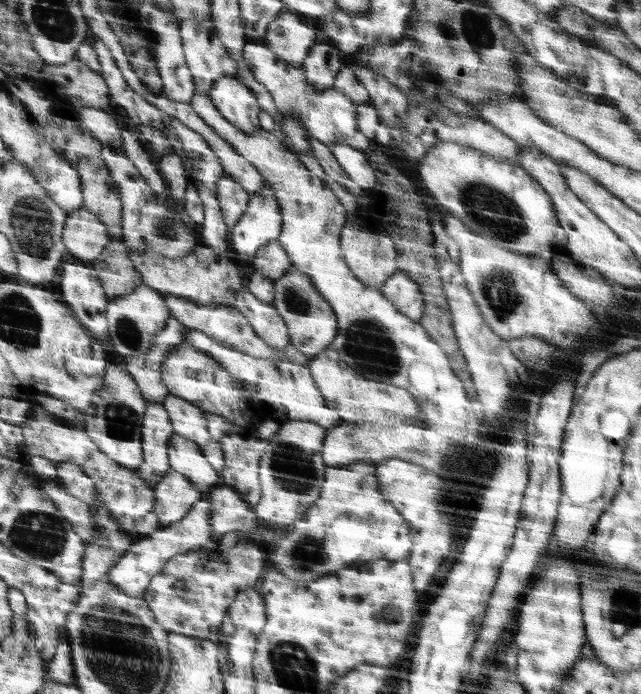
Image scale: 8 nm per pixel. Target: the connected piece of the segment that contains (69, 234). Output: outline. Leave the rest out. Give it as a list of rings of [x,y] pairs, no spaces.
[[[86,208],[74,212],[72,218],[68,218],[65,230],[67,247],[80,260],[94,260],[110,242],[106,227],[106,223]]]

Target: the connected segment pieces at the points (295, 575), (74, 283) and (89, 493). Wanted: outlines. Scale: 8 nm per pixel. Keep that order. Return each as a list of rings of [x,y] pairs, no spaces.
[[[360,461],[342,465],[338,471],[330,469],[327,476],[330,480],[323,482],[324,494],[320,494],[320,502],[316,502],[316,506],[312,505],[312,508],[304,513],[304,518],[300,516],[300,522],[293,522],[291,529],[282,532],[284,540],[280,538],[280,546],[276,546],[276,550],[272,548],[270,560],[280,566],[280,574],[296,582],[310,582],[334,570],[358,566],[372,560],[406,560],[410,550],[414,549],[411,525],[394,505],[384,498],[384,494],[378,492],[380,488],[376,463]]]
[[[68,264],[59,277],[62,284],[60,295],[68,300],[68,304],[76,310],[76,316],[97,338],[106,336],[109,322],[106,322],[106,304],[109,304],[107,294],[102,290],[101,280],[92,274],[86,264]]]
[[[60,462],[59,466],[59,480],[62,480],[66,484],[65,489],[72,490],[72,494],[92,507],[98,493],[94,480],[75,462]]]

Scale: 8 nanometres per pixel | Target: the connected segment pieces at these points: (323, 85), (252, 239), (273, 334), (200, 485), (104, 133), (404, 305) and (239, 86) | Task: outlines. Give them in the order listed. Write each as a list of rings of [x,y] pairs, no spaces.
[[[316,43],[302,64],[304,80],[314,92],[334,89],[342,68],[342,51],[331,44]]]
[[[267,182],[250,198],[246,212],[232,227],[231,236],[234,250],[246,260],[254,260],[264,245],[276,241],[283,228],[283,208]]]
[[[242,280],[242,288],[236,293],[237,308],[253,326],[256,334],[272,348],[286,349],[291,345],[290,330],[275,306],[256,298],[248,290],[249,280]]]
[[[174,434],[170,448],[172,448],[171,469],[187,476],[198,490],[210,490],[220,480],[215,467],[212,468],[206,462],[206,458],[200,454],[200,448],[191,440]]]
[[[92,107],[81,108],[79,112],[76,116],[80,118],[80,122],[84,122],[84,126],[88,126],[91,135],[103,144],[122,148],[122,132],[110,112]]]
[[[396,272],[379,289],[408,318],[417,323],[422,318],[422,294],[415,279],[404,272]]]
[[[224,76],[216,81],[210,90],[210,98],[223,114],[223,118],[240,132],[260,132],[261,108],[256,96],[234,76]]]

